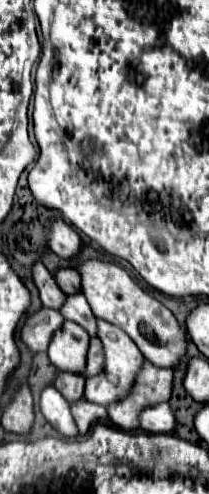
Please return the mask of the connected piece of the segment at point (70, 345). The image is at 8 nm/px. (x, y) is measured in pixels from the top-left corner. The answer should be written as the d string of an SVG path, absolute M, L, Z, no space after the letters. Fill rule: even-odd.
M65 321L61 325L61 331L53 333L47 353L51 363L59 371L73 371L81 375L85 367L87 347L89 347L89 333L81 325Z

